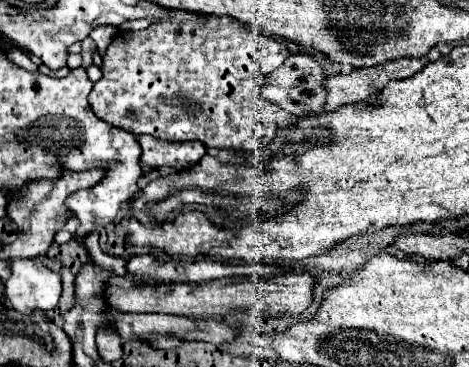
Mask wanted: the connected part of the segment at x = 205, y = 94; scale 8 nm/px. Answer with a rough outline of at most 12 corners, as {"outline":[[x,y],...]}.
{"outline":[[231,16],[119,32],[93,112],[261,150],[287,44]]}

